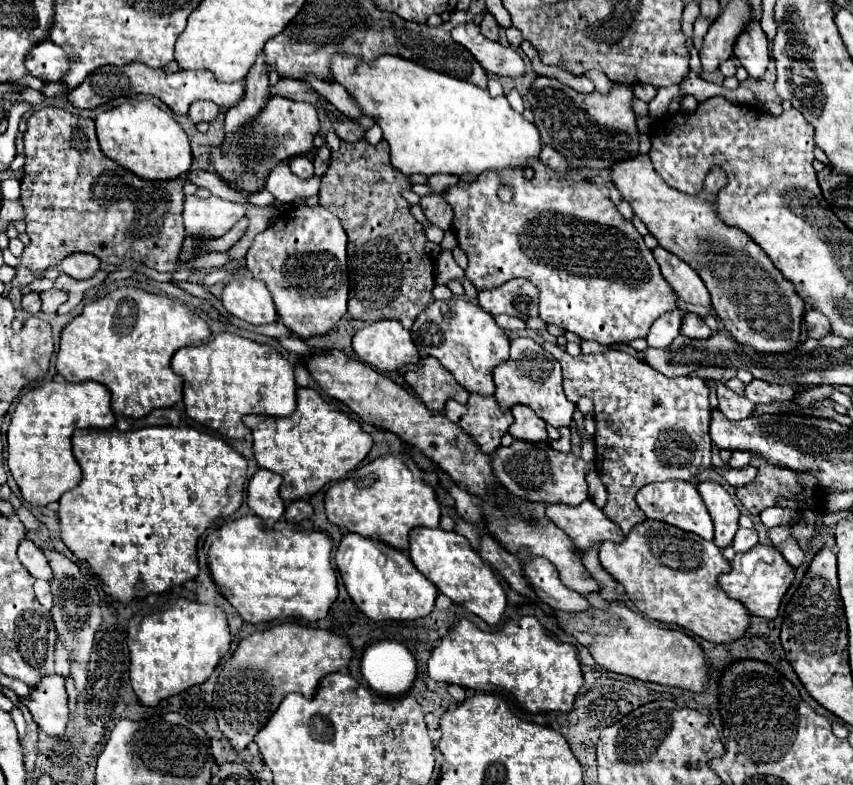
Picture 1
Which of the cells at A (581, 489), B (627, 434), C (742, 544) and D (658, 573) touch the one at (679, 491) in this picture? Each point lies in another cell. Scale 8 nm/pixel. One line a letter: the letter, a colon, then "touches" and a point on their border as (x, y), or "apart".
A: apart
B: touches (654, 483)
C: apart
D: touches (680, 528)

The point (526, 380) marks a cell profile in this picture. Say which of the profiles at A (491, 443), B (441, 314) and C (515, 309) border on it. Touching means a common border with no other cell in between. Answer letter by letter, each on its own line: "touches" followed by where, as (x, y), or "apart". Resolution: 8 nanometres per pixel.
A: touches (499, 405)
B: touches (500, 364)
C: apart

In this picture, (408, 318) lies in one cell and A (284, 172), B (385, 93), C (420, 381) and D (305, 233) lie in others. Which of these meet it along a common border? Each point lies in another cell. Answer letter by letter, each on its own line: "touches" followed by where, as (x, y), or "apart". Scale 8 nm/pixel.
A: touches (319, 186)
B: touches (391, 162)
C: apart
D: touches (346, 251)

